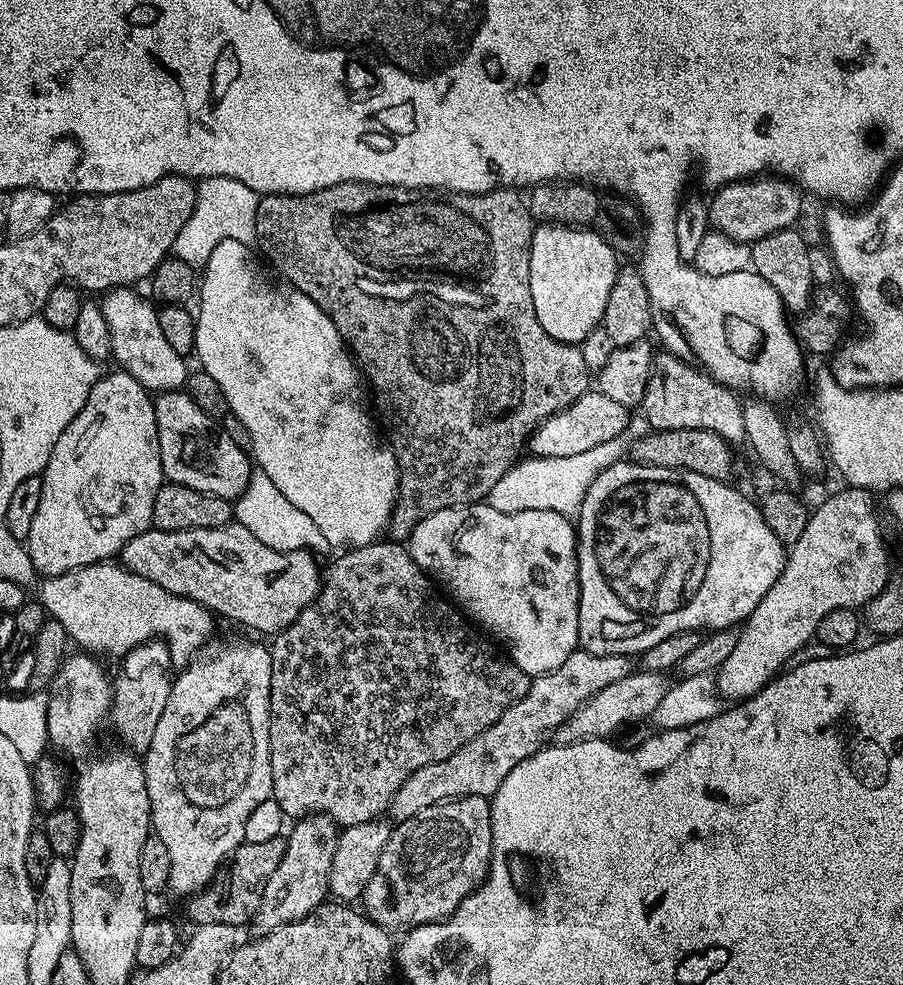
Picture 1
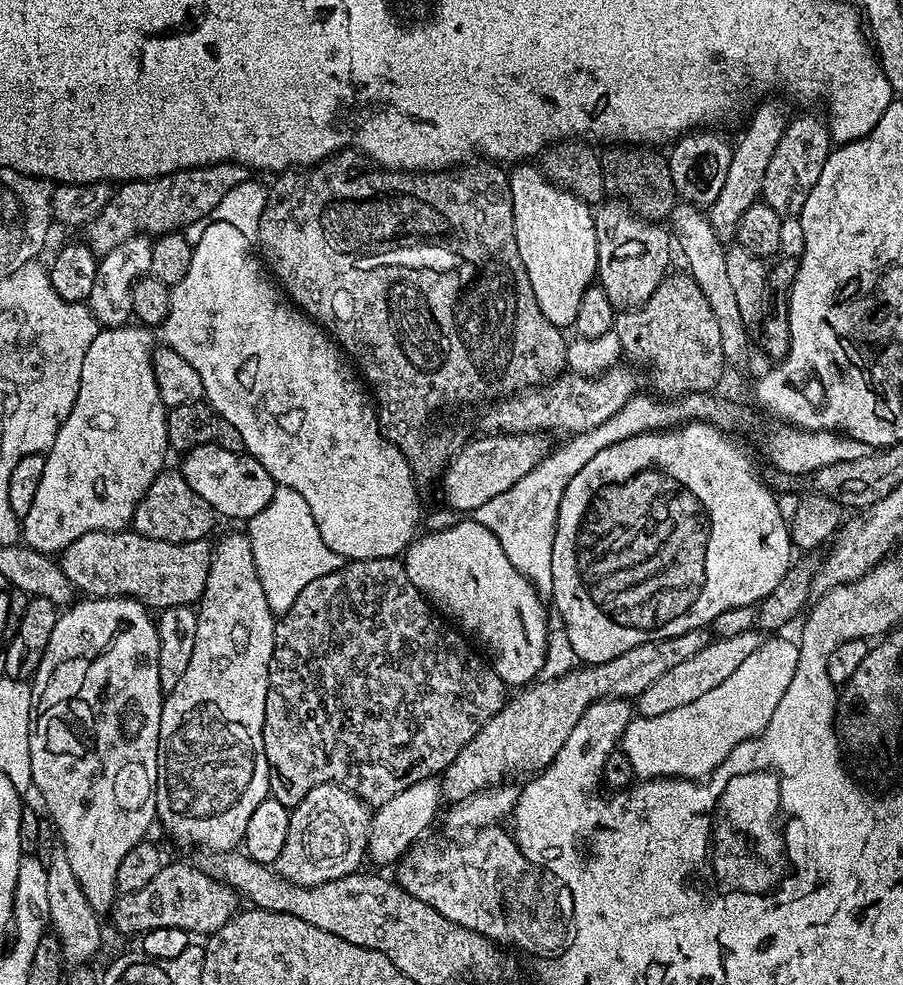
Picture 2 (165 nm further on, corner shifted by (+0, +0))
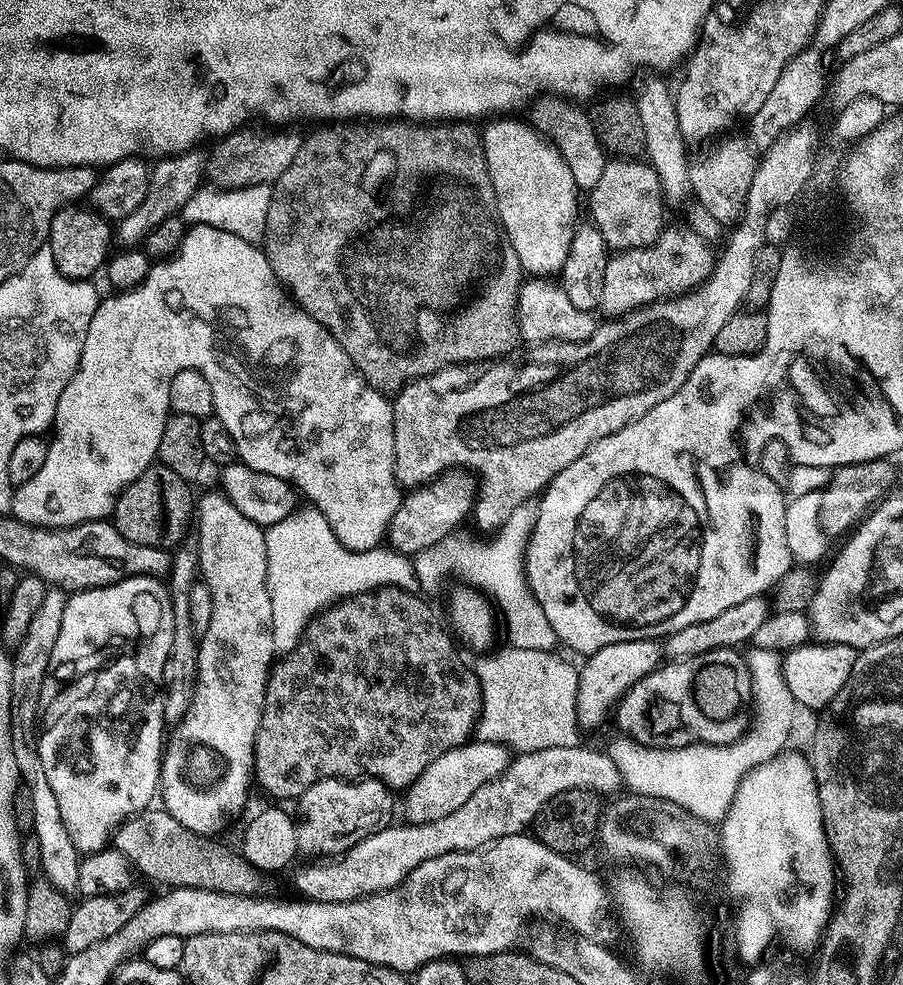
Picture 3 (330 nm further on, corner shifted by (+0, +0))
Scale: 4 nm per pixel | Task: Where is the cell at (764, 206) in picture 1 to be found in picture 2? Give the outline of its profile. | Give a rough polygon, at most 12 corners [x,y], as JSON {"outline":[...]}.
{"outline":[[823,115],[791,117],[763,203],[799,217],[833,144]]}

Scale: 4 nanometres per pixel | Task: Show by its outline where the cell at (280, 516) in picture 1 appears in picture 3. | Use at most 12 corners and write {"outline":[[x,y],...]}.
{"outline":[[315,506],[265,531],[277,653],[331,602],[419,589],[412,556],[355,552]]}

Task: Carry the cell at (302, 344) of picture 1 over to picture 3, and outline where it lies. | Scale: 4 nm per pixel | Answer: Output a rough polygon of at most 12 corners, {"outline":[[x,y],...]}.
{"outline":[[193,224],[90,318],[11,515],[108,520],[174,374],[355,552],[392,400],[263,247]]}

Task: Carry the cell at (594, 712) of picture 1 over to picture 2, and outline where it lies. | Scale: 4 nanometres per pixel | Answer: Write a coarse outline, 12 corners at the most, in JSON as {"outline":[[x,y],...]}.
{"outline":[[756,630],[713,639],[634,704],[667,714],[726,682],[758,650]]}

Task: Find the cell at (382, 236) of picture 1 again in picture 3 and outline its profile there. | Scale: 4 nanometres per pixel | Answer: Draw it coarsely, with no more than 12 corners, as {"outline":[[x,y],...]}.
{"outline":[[332,122],[271,185],[289,296],[395,394],[522,344],[472,122]]}

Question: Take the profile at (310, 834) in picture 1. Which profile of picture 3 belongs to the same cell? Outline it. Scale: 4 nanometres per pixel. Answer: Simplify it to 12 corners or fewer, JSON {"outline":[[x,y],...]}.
{"outline":[[319,780],[298,798],[297,853],[335,858],[389,827],[393,789]]}

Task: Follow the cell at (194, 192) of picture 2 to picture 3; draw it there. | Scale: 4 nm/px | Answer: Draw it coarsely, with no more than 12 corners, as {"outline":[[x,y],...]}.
{"outline":[[237,130],[206,152],[221,190],[273,185],[301,137]]}

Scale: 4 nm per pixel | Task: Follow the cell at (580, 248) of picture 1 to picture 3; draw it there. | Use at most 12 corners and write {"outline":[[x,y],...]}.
{"outline":[[531,124],[483,125],[500,221],[532,278],[564,269],[582,212]]}

